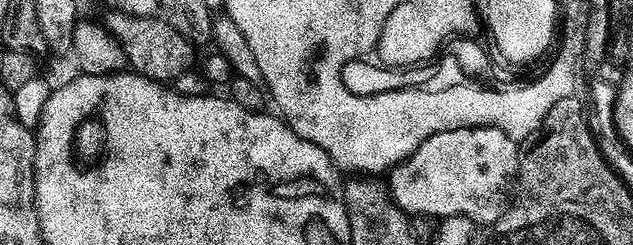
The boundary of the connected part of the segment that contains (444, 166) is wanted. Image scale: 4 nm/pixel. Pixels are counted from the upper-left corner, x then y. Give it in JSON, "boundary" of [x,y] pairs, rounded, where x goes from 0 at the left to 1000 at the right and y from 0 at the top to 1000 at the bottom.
{"boundary":[[[744,514],[742,522],[724,522],[722,531],[712,531],[711,539],[692,539],[690,547],[681,547],[659,612],[649,629],[646,645],[630,661],[626,678],[619,682],[616,706],[610,727],[610,755],[618,788],[619,820],[646,882],[659,882],[665,873],[670,890],[689,890],[687,898],[700,898],[705,890],[736,890],[747,914],[757,914],[757,906],[777,906],[777,914],[788,910],[790,894],[798,886],[801,849],[806,841],[806,808],[803,824],[803,755],[810,755],[812,731],[817,722],[821,686],[821,633],[823,616],[815,612],[818,596],[817,567],[799,555],[799,539],[793,539],[787,522],[779,514]]]}

